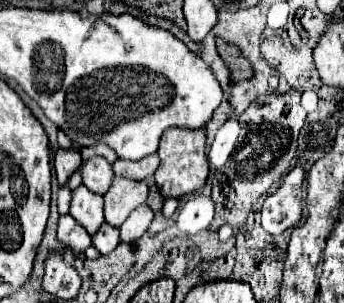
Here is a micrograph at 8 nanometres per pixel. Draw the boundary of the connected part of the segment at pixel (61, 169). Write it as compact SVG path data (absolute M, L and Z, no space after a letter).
M57 149L55 151L55 171L59 183L67 183L69 175L81 165L79 149Z

